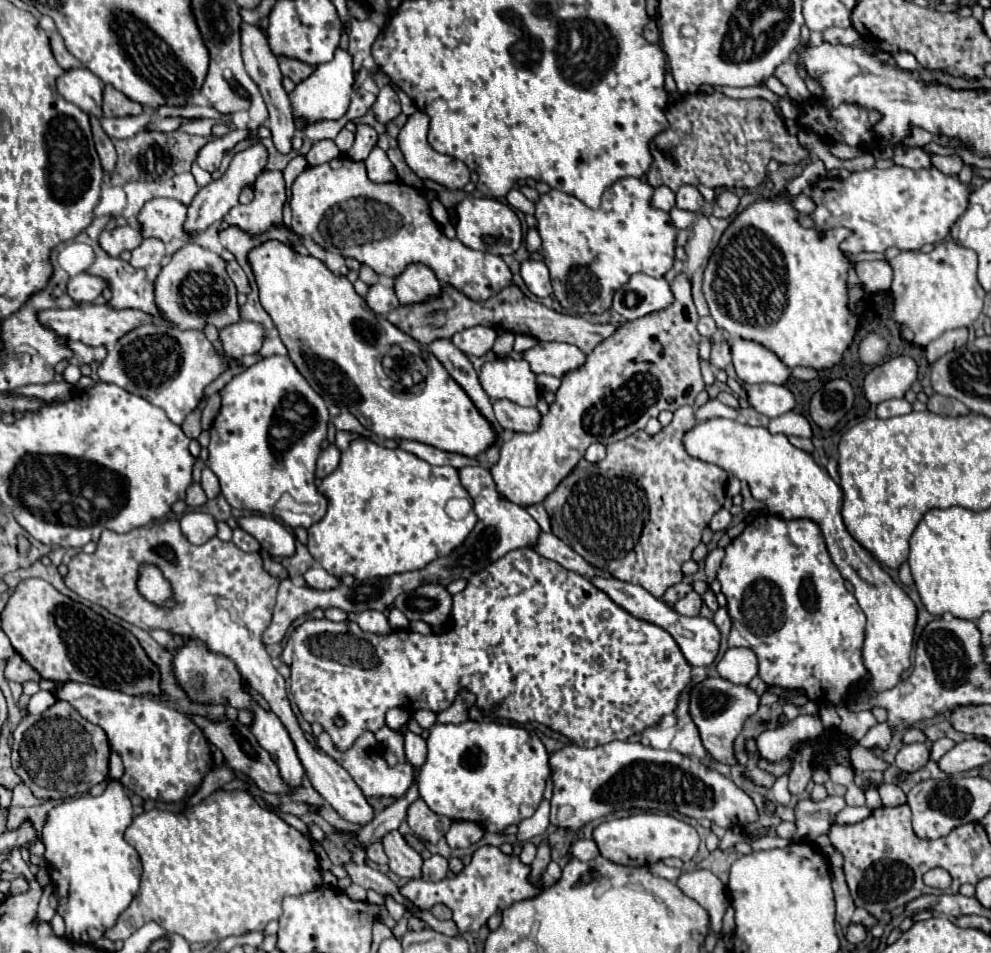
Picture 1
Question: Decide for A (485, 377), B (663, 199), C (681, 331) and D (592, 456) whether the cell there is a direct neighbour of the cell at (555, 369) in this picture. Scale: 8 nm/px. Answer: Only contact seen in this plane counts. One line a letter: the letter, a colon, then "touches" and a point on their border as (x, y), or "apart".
A: touches (529, 364)
B: apart
C: touches (576, 369)
D: apart

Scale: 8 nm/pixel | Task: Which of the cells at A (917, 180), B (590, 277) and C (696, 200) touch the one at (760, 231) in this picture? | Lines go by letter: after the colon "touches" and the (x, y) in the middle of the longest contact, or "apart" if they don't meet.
A: touches (835, 228)
B: apart
C: apart

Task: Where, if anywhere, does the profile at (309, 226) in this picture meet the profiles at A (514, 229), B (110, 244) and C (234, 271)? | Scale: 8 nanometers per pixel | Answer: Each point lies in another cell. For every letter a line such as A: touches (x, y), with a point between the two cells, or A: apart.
A: touches (477, 249)
B: apart
C: apart

